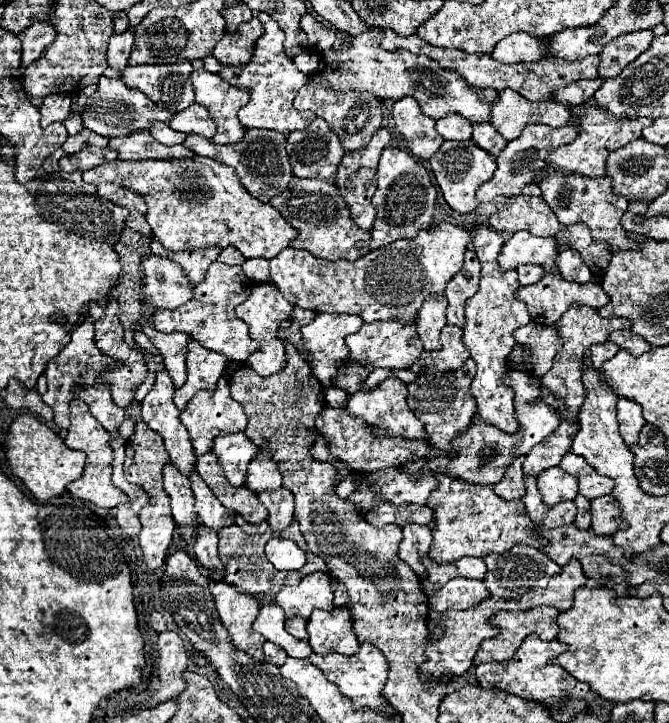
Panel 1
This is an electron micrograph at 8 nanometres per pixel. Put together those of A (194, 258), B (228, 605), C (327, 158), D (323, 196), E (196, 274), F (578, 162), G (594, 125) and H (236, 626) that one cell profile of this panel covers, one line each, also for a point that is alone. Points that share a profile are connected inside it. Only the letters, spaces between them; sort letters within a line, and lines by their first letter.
A E
B H
C
D
F G

